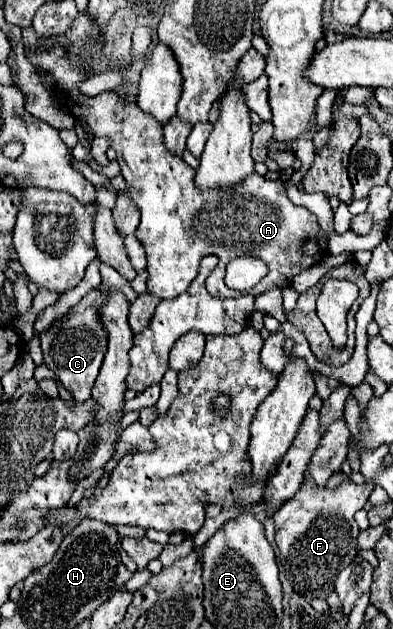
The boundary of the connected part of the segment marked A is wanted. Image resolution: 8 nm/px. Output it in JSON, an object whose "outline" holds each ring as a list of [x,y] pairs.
{"outline":[[[58,44],[52,46],[48,52],[36,52],[36,54],[28,52],[28,60],[34,66],[40,66],[48,74],[52,74],[60,92],[68,94],[68,98],[70,98],[70,112],[78,120],[82,120],[82,122],[86,120],[86,124],[90,126],[94,136],[110,136],[110,144],[118,154],[116,160],[122,168],[122,176],[128,186],[126,194],[132,198],[132,202],[140,208],[140,214],[142,214],[140,226],[136,228],[136,238],[142,242],[142,246],[146,250],[146,258],[148,258],[146,270],[148,270],[148,292],[150,294],[158,296],[160,300],[176,298],[196,278],[198,264],[208,254],[216,254],[220,260],[234,260],[236,256],[256,256],[256,258],[264,260],[268,264],[268,268],[280,264],[286,268],[286,278],[290,282],[304,268],[310,268],[320,258],[324,258],[324,248],[320,246],[318,236],[326,238],[326,234],[320,230],[316,216],[310,210],[306,210],[302,206],[294,206],[288,200],[282,180],[266,180],[258,174],[252,174],[252,176],[248,176],[248,180],[244,184],[238,184],[236,188],[226,188],[224,192],[200,192],[194,186],[196,172],[182,158],[172,156],[164,148],[162,124],[156,124],[156,120],[152,120],[152,116],[144,116],[144,112],[140,112],[136,108],[136,102],[128,102],[128,100],[122,102],[112,92],[102,92],[94,98],[88,98],[88,96],[82,96],[78,90],[70,90],[70,88],[76,88],[76,84],[82,82],[86,76],[78,66],[68,62],[66,50]]]}

